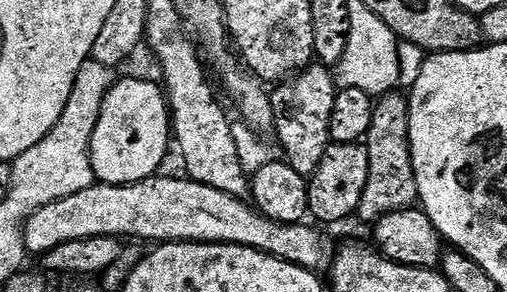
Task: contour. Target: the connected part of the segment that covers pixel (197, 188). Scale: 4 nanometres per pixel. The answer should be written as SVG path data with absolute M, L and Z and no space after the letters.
M186 176L162 177L145 178L123 186L95 184L84 188L82 192L44 204L23 225L22 239L27 251L40 256L60 244L66 244L68 240L121 239L122 234L135 234L138 238L151 238L154 244L227 242L247 246L315 272L323 271L330 264L332 248L330 250L313 230L313 225L282 226L259 214L249 201L228 192L220 192Z

